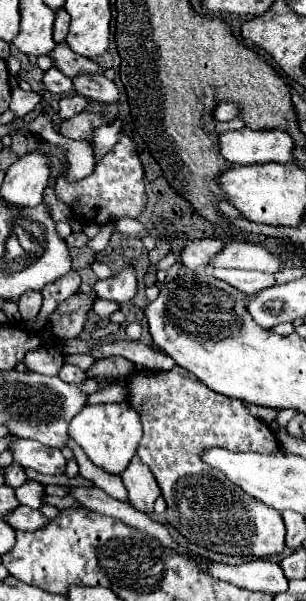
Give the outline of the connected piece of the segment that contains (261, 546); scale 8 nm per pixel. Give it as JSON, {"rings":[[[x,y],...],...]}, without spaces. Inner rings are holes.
{"rings":[[[144,371],[128,379],[132,407],[142,415],[144,437],[138,445],[138,457],[154,473],[168,503],[166,517],[188,541],[224,555],[270,557],[284,551],[282,515],[252,499],[240,487],[232,485],[224,473],[206,465],[198,455],[206,447],[224,447],[230,451],[268,453],[278,449],[276,433],[264,421],[250,415],[238,399],[224,397],[200,381],[182,377],[178,371]]]}

